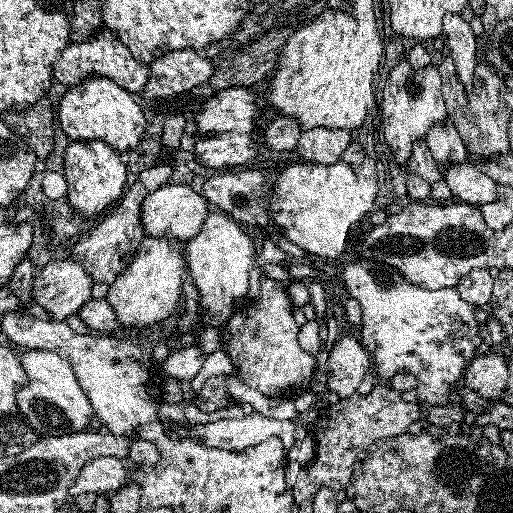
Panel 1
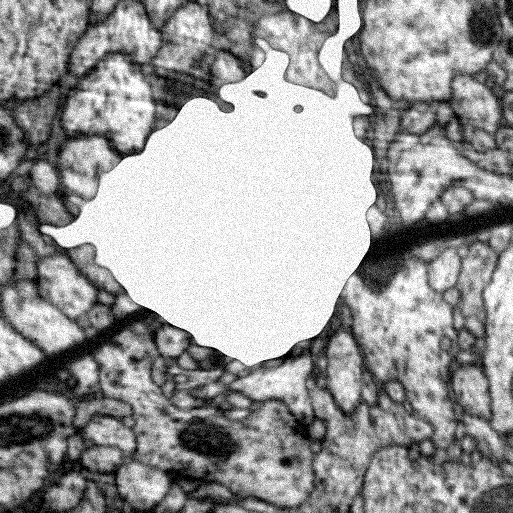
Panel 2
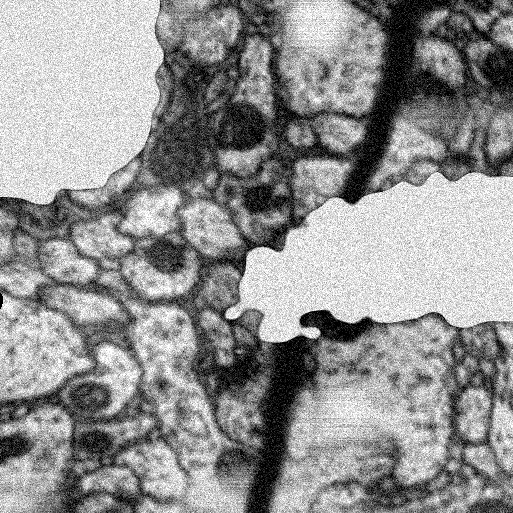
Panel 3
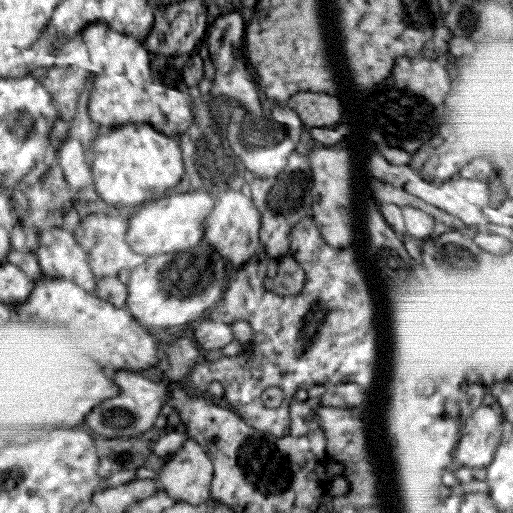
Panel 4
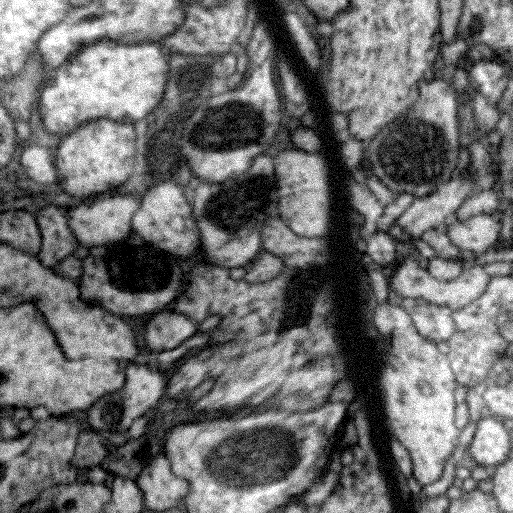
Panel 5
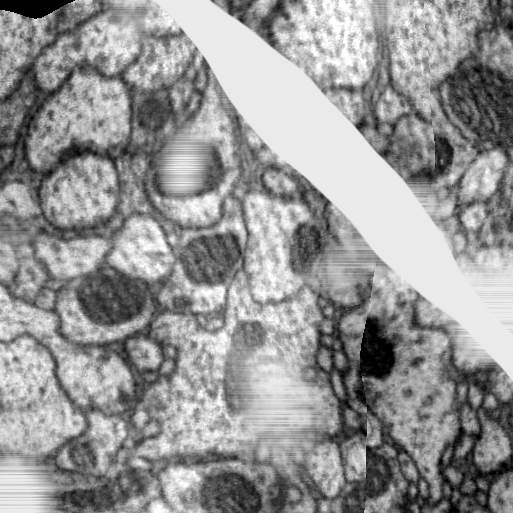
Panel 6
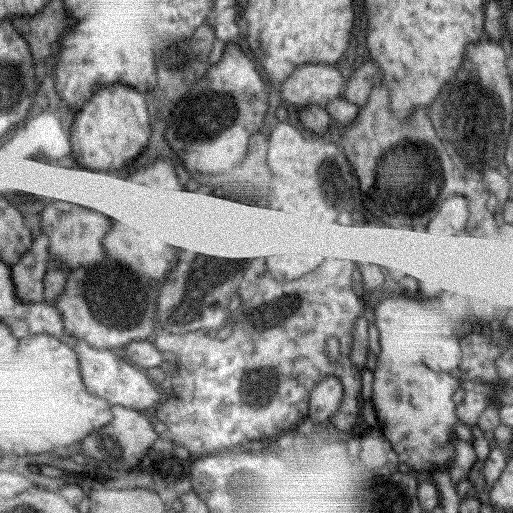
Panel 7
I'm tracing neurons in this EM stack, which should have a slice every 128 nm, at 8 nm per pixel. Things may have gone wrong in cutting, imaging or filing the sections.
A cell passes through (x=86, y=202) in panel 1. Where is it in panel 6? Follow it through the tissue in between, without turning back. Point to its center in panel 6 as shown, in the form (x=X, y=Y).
(x=80, y=195)

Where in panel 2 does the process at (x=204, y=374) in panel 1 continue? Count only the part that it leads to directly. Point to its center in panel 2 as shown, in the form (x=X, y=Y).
(x=187, y=363)

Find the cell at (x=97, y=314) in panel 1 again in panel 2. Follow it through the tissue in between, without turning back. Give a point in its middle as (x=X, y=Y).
(x=101, y=317)

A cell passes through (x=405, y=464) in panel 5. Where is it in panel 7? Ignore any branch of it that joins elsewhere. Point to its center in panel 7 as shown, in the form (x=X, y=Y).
(x=428, y=491)

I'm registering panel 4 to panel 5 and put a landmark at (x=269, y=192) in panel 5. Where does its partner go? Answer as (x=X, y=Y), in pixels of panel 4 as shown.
(x=304, y=191)

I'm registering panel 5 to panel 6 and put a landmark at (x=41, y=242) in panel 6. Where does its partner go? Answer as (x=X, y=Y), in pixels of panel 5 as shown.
(x=60, y=206)

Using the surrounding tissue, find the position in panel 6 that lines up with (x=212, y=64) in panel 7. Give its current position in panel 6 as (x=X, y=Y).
(x=189, y=118)

